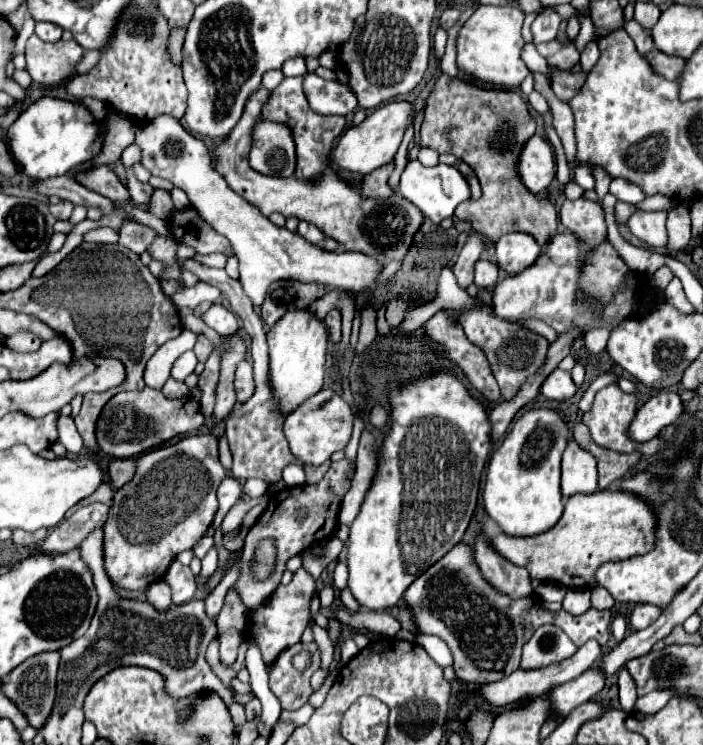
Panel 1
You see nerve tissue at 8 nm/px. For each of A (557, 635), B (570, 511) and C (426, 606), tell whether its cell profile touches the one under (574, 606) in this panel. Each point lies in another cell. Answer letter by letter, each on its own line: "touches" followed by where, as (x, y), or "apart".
A: apart
B: touches (579, 588)
C: touches (574, 613)

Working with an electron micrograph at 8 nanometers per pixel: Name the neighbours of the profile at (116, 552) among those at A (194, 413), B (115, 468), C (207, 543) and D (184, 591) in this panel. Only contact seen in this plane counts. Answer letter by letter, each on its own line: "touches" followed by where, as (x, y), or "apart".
A: touches (148, 450)
B: touches (130, 479)
C: touches (198, 541)
D: touches (167, 568)

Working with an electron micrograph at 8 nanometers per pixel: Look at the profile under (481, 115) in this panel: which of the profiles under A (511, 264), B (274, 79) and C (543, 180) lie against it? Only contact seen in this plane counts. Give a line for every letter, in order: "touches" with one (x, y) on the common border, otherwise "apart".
A: touches (524, 232)
B: apart
C: touches (516, 169)

